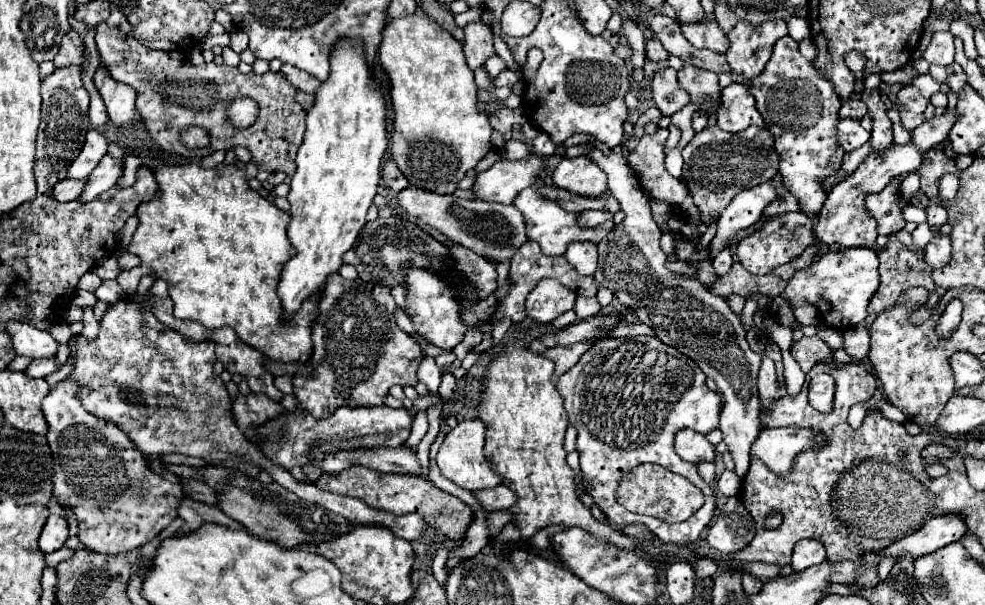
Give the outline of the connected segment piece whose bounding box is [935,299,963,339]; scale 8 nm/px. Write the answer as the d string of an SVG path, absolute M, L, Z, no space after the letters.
M953 299L949 305L947 305L947 309L943 311L943 315L941 315L941 319L939 319L939 323L937 323L937 327L935 327L935 333L937 333L937 337L941 337L941 339L949 339L951 335L953 335L953 331L957 329L957 325L959 325L959 321L961 321L961 301L959 299Z

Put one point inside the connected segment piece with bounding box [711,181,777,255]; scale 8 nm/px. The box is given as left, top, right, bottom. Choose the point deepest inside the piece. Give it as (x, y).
(747, 207)

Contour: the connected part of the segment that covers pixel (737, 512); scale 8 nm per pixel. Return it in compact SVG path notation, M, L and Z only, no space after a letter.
M729 497L721 515L707 533L707 545L721 551L723 555L733 555L745 549L755 535L755 521L739 501L739 497Z

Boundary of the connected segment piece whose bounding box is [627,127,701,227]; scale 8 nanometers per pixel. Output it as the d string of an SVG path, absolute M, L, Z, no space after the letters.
M659 127L659 131L657 131L655 135L643 135L643 137L639 139L639 145L637 145L633 151L629 151L627 163L629 163L631 169L635 171L637 181L639 181L639 187L643 189L645 195L649 195L653 201L665 201L665 203L669 203L671 207L679 207L681 211L685 211L685 213L683 213L683 215L687 217L685 221L687 221L689 225L697 227L697 225L701 225L701 221L699 221L699 207L693 205L691 193L689 193L689 189L683 185L683 181L671 177L671 175L667 173L665 165L663 165L663 159L665 159L665 141L667 141L667 137L669 137L669 131L667 131L667 129L661 129L661 127Z

